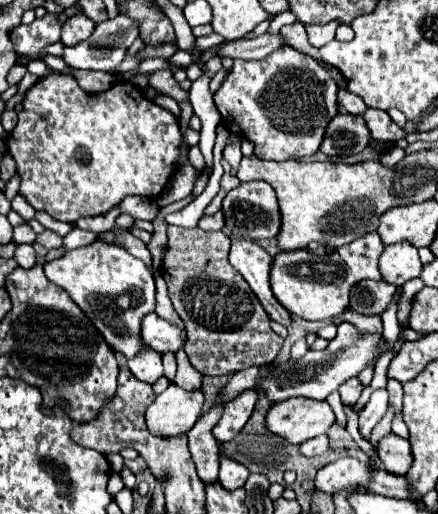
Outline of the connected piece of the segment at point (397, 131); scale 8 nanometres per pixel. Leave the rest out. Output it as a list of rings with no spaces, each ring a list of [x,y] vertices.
[[[368,108],[364,114],[362,114],[370,134],[374,140],[378,142],[398,142],[400,138],[406,136],[406,132],[402,128],[398,128],[388,112],[382,112],[382,110],[376,110],[376,108]]]

